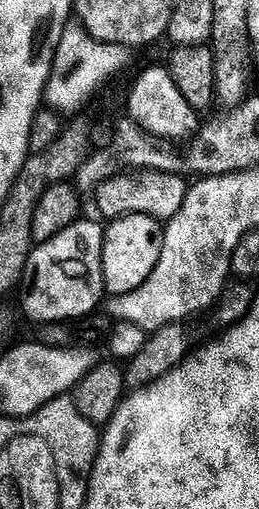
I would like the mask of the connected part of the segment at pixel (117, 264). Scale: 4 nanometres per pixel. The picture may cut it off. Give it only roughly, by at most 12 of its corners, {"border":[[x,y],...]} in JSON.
{"border":[[147,215],[105,228],[105,294],[127,295],[156,269],[166,236]]}

